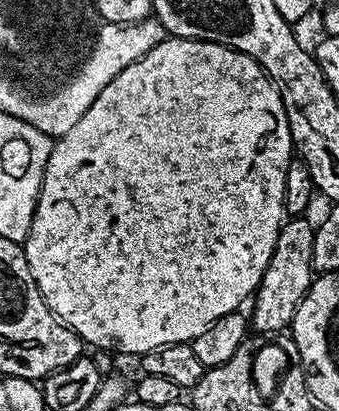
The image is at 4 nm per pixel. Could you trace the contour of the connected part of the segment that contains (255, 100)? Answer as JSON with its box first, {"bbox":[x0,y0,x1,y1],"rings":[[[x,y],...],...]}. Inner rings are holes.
{"bbox":[22,39,293,357],"rings":[[[164,39],[161,45],[149,49],[145,57],[117,73],[109,85],[98,88],[96,95],[99,96],[92,103],[86,104],[85,117],[62,139],[54,140],[27,242],[22,248],[41,297],[65,326],[78,333],[84,344],[120,351],[123,357],[141,357],[161,345],[190,343],[197,333],[217,321],[217,317],[240,310],[242,303],[246,299],[248,302],[259,290],[259,282],[277,245],[279,229],[285,222],[286,171],[293,160],[289,121],[279,91],[259,64],[232,47],[200,39]]]}

